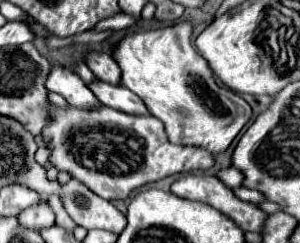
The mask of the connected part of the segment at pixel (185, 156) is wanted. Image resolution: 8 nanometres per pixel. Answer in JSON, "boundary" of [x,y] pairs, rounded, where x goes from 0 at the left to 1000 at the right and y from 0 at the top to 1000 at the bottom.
{"boundary":[[[163,424],[163,506],[137,531],[150,605],[170,621],[163,663],[190,704],[223,704],[317,802],[377,827],[423,819],[437,786],[530,745],[543,728],[710,687],[710,638],[677,605],[563,588],[537,498],[503,473],[417,473],[370,440],[217,449]]]}

